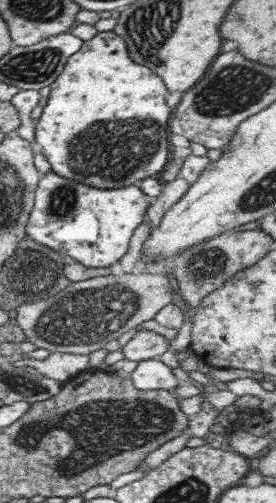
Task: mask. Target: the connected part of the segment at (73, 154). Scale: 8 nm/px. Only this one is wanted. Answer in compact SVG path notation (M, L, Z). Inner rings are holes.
M112 31L97 32L92 38L83 41L80 48L71 54L64 63L60 74L53 80L49 86L50 91L47 96L46 104L43 106L41 114L37 121L35 121L34 144L37 151L42 153L49 162L52 172L58 176L68 178L69 181L78 181L85 185L90 185L96 190L108 190L108 188L122 188L123 186L130 186L136 184L140 179L148 177L157 177L158 173L164 168L168 160L169 151L169 135L167 130L167 122L171 116L172 109L166 106L164 101L164 84L162 80L150 72L146 66L138 66L128 58L126 52L125 42Z

